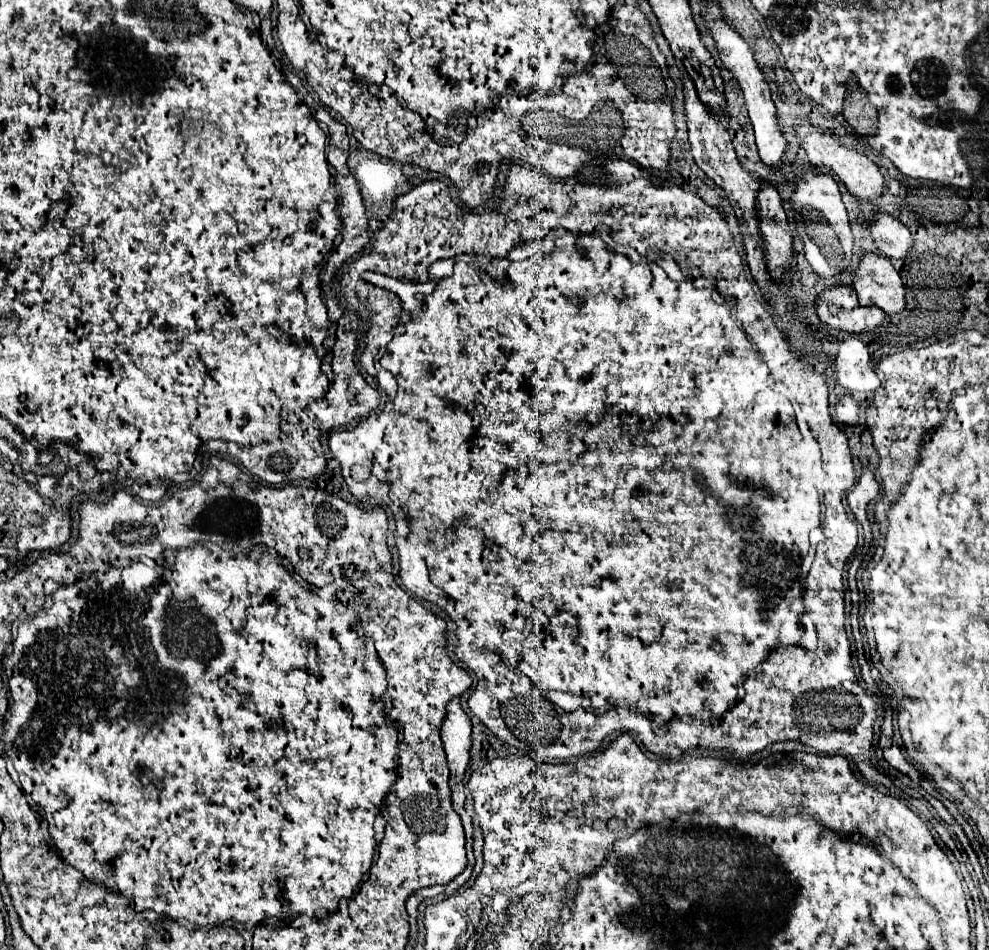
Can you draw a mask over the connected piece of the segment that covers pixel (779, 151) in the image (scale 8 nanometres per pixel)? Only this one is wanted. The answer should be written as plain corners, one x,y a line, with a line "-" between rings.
709,4
707,12
705,12
707,20
709,20
709,30
713,34
713,40
717,42
717,50
721,54
721,62
725,68
729,68
733,72
733,78
737,78
743,94
745,94
745,102
747,102
747,110
749,110
749,118
751,118
751,124
753,124
753,130
755,130
755,140
757,140
757,150
759,150
759,156
761,160
765,162
767,168
771,170
781,170
783,168
783,156
787,152
787,136
785,132
781,130
779,126
779,116
777,116
777,110
775,110
775,104
771,100
771,92
769,92
769,86
761,74
761,68
759,64
755,62
753,58
753,50
747,46
747,42
729,26
721,20
723,12

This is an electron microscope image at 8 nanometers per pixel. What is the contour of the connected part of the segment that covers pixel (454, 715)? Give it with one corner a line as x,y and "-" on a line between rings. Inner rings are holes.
449,704
447,718
441,726
441,740
445,744
445,754
447,754
447,764
451,770
451,800
453,808
459,812
467,836
467,868
463,874
459,874
455,880
469,880
473,866
475,866
475,856
473,856
473,826
469,814
463,810
465,804
465,794
463,794
463,776
465,768
469,764
469,748
471,748
471,720
463,712
461,704

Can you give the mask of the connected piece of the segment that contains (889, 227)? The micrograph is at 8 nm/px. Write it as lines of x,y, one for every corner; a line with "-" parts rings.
879,212
873,220
875,224
871,234
881,254
887,258
905,258
915,244
909,228
885,212

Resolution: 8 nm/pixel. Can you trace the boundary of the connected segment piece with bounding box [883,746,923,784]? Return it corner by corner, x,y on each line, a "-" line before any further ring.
889,746
889,748
885,748
885,750
883,750
883,758
885,758
895,770
907,774
913,782
917,782
917,784
923,782
923,780
921,780
921,774
905,760
905,756
901,754
901,748
899,748
899,746

